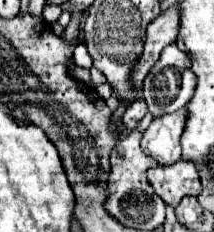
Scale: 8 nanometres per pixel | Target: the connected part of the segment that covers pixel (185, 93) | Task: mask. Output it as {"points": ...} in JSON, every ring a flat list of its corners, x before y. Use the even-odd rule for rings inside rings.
{"points":[[170,44,162,50,160,60,154,64,150,74,144,78,144,100,152,116,162,116,162,114,168,114,168,112,174,112,186,106,194,94,194,88,196,88,196,74,190,68,190,56,178,50,176,44]]}

